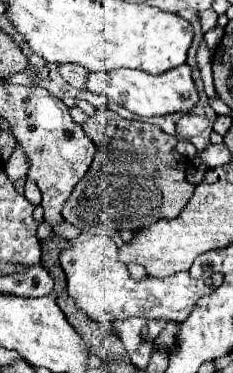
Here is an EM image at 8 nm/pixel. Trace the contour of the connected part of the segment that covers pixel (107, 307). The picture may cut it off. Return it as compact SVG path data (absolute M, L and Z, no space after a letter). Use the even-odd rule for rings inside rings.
M108 229L108 231L96 231L96 235L90 235L90 233L81 231L76 239L70 241L70 247L60 253L60 263L62 263L62 269L68 279L70 299L90 299L90 305L94 305L94 315L100 315L100 319L94 319L94 321L102 321L102 323L108 323L108 315L110 315L110 321L118 321L118 319L126 319L126 317L134 317L134 315L156 317L156 319L166 319L166 321L186 321L190 317L190 311L194 311L198 299L202 299L204 295L208 295L212 291L206 285L206 281L194 279L186 271L174 273L164 279L152 279L152 277L144 277L142 281L132 279L126 265L118 261L120 246L117 246L114 240L117 232Z

